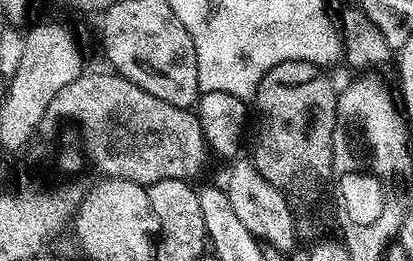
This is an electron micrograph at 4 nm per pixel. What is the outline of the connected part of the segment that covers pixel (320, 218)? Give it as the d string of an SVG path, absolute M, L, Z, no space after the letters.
M284 62L265 73L257 89L257 97L255 99L257 110L261 113L261 127L257 130L257 143L254 144L253 155L251 155L253 167L259 172L259 176L263 176L263 180L267 180L285 197L289 205L289 211L293 214L294 231L298 239L300 239L302 243L305 241L305 244L312 244L318 240L324 239L326 235L328 235L325 233L336 224L337 216L339 220L339 202L335 197L335 182L333 186L333 170L335 171L335 138L329 135L329 130L333 131L335 134L337 134L339 130L337 118L338 91L329 83L329 78L325 74L328 73L326 73L322 67L314 66L312 62Z

